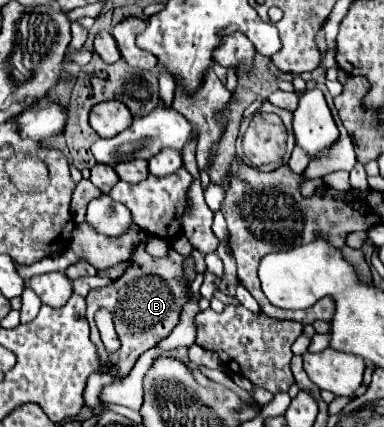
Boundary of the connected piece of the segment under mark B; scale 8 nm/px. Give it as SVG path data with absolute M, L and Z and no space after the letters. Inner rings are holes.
M146 236L134 248L132 262L128 262L126 272L120 278L116 278L112 282L112 286L104 286L100 290L92 290L86 296L86 302L88 302L88 314L86 314L86 318L88 318L90 328L92 328L92 342L96 346L98 358L104 364L104 370L94 372L88 378L88 384L86 384L86 390L84 390L84 400L86 400L86 406L90 410L104 408L104 402L100 400L100 392L106 386L110 386L114 382L120 382L124 376L128 376L128 372L134 368L138 356L142 352L150 350L152 346L156 346L160 340L164 340L176 328L176 324L180 322L182 308L192 300L190 284L188 284L186 274L184 274L184 262L186 262L186 258L182 254L178 254L174 248L170 248L168 256L154 258L154 256L150 256L146 252L148 240L150 240L150 236ZM100 308L110 310L112 316L114 316L116 334L118 334L118 338L122 342L122 346L120 346L120 350L116 354L108 354L104 350L102 340L100 340L100 332L96 328L96 322L94 322L94 314Z

